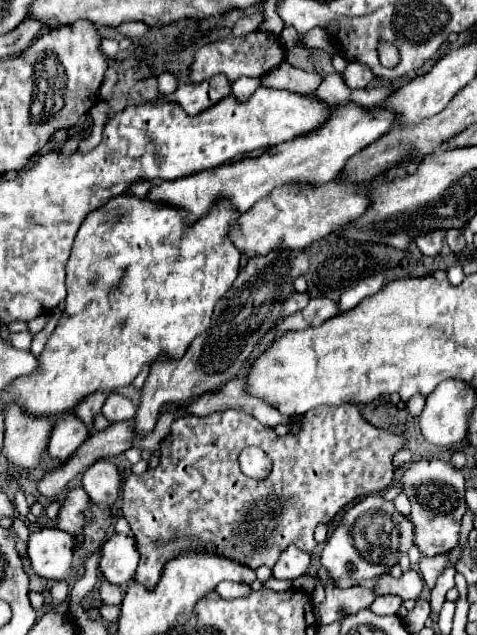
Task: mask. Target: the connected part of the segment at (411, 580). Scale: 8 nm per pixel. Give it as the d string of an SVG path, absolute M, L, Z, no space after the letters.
M410 569L398 579L392 579L390 575L382 575L382 579L376 585L378 595L398 595L402 601L418 599L424 589L424 579L416 569Z

